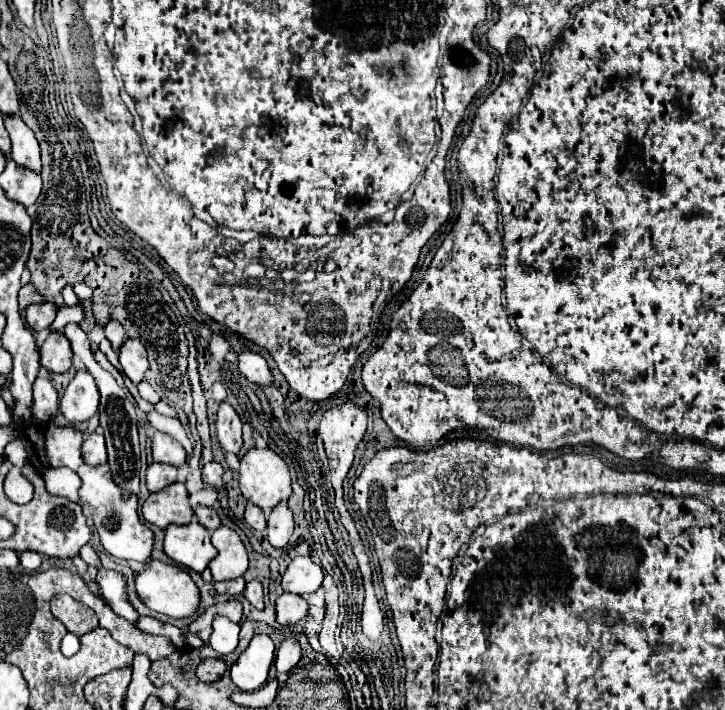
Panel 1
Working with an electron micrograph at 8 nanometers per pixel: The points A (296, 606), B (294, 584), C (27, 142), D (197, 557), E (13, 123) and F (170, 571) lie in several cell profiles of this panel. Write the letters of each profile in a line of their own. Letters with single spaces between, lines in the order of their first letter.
A
B
C E
D
F

